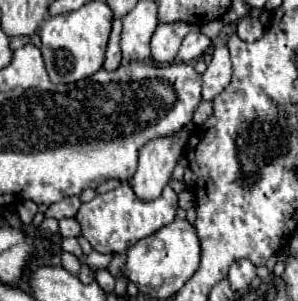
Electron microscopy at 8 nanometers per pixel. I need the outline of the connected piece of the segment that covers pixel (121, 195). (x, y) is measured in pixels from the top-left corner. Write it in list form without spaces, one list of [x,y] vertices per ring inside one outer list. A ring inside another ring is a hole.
[[[122,180],[120,186],[116,186],[114,190],[104,192],[104,194],[96,194],[94,200],[82,204],[78,214],[76,214],[76,220],[80,222],[82,236],[92,244],[92,248],[96,252],[126,254],[138,240],[142,240],[146,236],[152,236],[164,224],[170,224],[174,220],[176,208],[178,208],[176,192],[170,186],[164,188],[160,198],[144,202],[134,194],[130,182]]]

